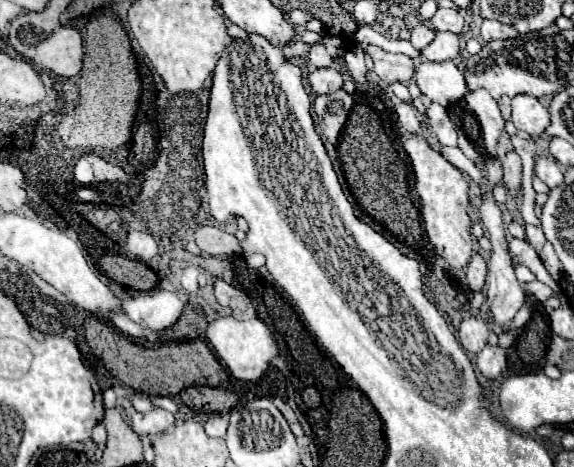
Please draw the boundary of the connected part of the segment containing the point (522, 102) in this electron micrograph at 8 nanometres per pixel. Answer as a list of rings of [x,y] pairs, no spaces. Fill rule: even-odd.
[[[518,94],[512,98],[512,122],[518,130],[524,130],[532,138],[538,138],[548,128],[550,114],[538,102],[538,98],[528,94]]]

